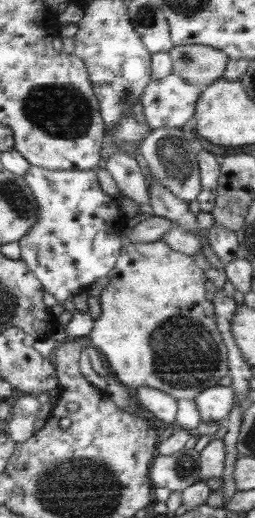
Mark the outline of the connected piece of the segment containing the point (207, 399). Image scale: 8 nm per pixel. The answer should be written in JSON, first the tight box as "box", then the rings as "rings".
{"box":[194,385,236,423],"rings":[[[215,385],[203,391],[194,401],[202,421],[218,423],[228,419],[235,407],[236,394],[231,386]]]}

